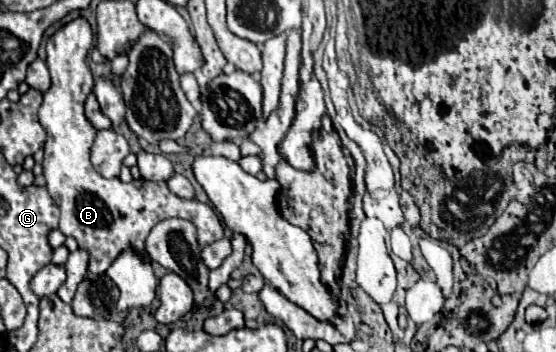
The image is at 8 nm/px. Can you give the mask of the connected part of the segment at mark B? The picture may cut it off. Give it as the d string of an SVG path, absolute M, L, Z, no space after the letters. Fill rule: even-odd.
M84 16L74 18L56 30L46 42L46 64L52 76L50 88L44 92L42 106L38 110L40 124L48 138L44 144L44 178L46 188L60 210L58 230L64 236L72 236L78 248L90 254L88 272L102 274L124 250L132 248L144 262L150 262L144 240L148 232L166 218L184 218L196 226L198 244L208 246L224 236L224 228L214 208L194 200L184 200L172 192L164 182L150 182L142 178L125 183L118 177L100 176L90 162L90 148L96 138L96 130L84 116L84 100L94 88L92 72L86 64L86 54L92 46L92 30Z

